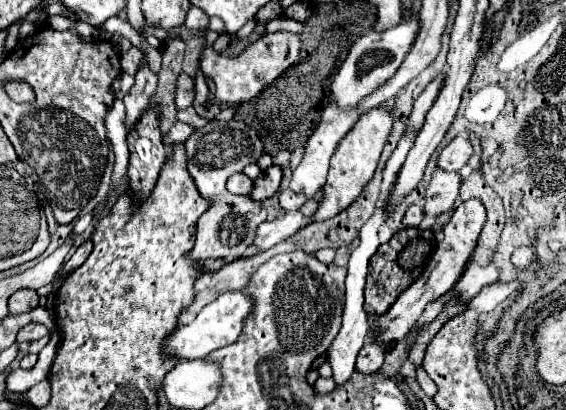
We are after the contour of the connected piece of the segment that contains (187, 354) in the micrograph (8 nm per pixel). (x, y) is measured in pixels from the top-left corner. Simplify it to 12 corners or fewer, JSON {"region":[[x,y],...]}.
{"region":[[225,292],[165,338],[163,352],[197,360],[233,344],[253,302]]}

